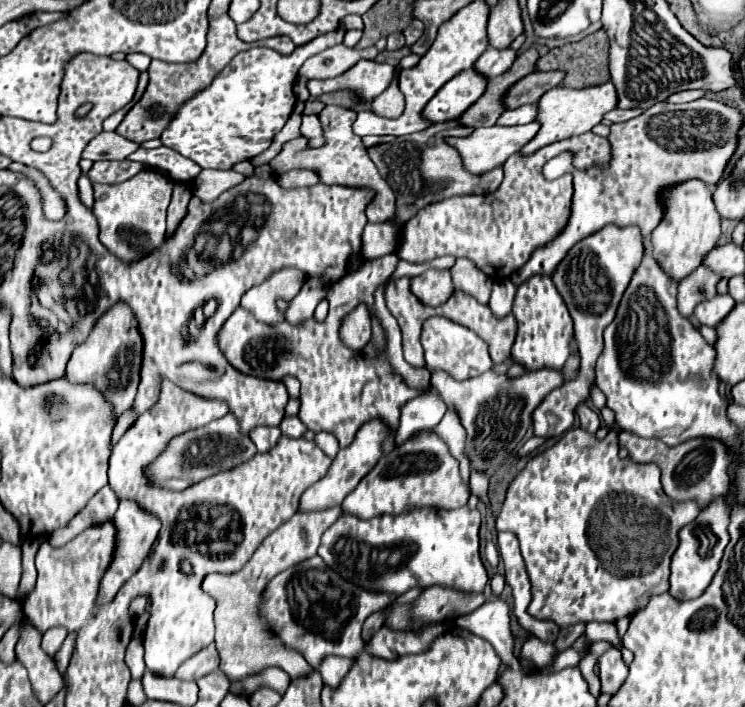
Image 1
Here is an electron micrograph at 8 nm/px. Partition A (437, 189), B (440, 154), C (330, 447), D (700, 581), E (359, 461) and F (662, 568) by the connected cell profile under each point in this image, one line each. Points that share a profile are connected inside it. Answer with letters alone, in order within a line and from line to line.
A B
C
D
E
F

